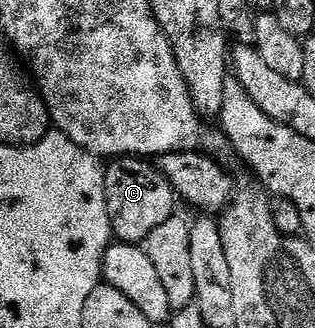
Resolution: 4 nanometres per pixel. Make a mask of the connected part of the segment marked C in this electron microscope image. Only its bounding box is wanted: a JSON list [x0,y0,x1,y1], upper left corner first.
[105,157,177,244]

